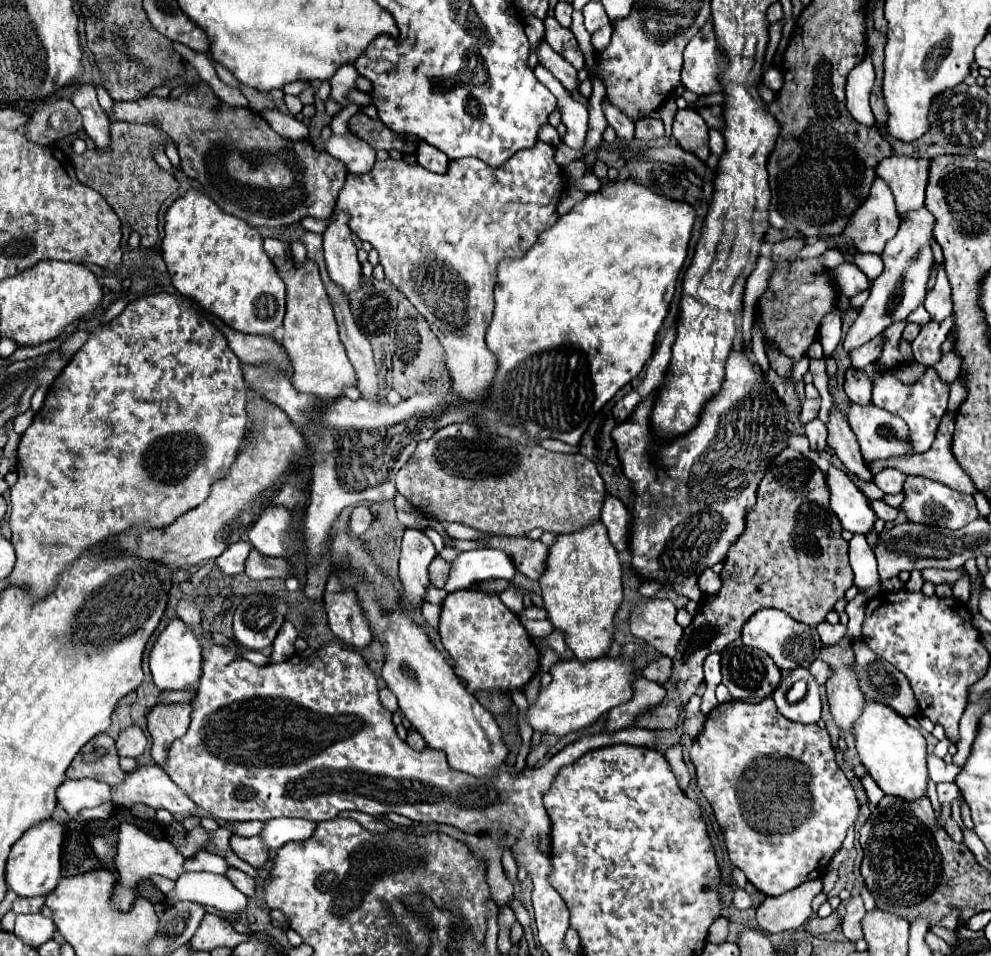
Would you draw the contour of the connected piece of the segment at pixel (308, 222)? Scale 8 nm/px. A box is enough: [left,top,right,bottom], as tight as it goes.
[299,216,333,234]

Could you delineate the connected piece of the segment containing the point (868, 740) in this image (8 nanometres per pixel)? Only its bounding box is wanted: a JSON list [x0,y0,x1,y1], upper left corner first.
[853,702,927,802]

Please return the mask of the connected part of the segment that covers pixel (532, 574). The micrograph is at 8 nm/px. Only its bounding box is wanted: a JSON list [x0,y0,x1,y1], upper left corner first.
[487,536,549,580]

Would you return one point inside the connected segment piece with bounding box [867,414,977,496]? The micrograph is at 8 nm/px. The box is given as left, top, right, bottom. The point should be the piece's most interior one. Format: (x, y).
(939, 464)

